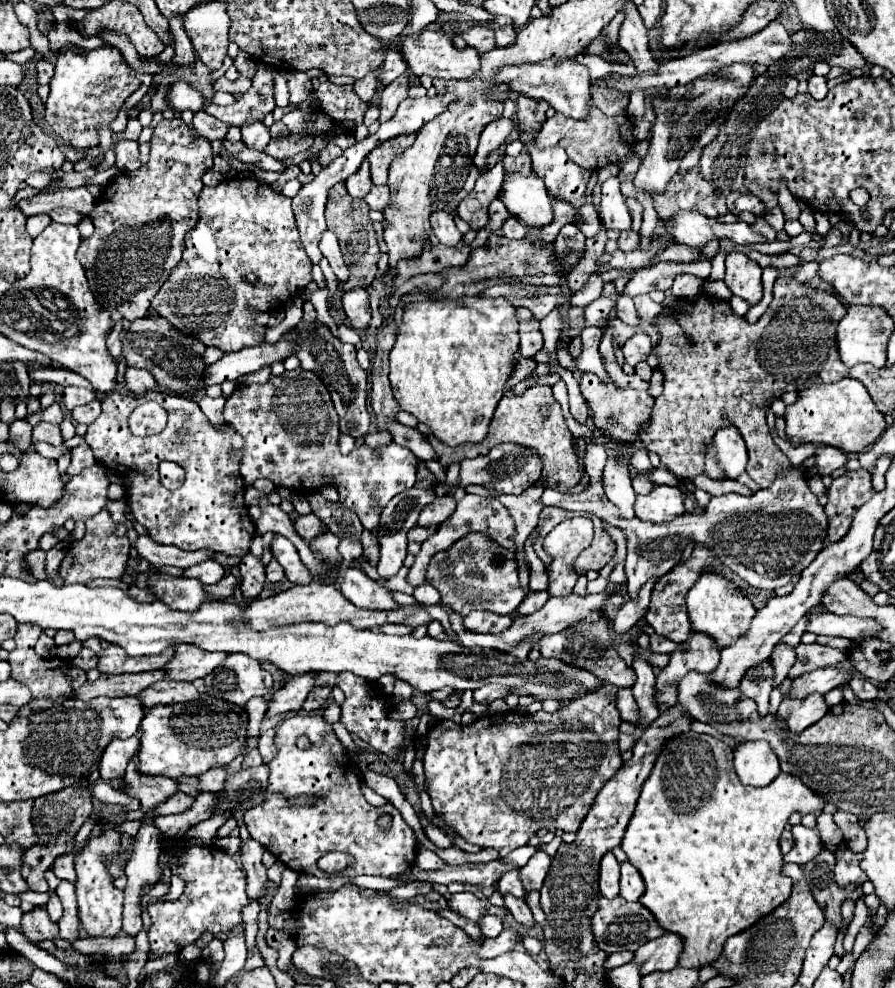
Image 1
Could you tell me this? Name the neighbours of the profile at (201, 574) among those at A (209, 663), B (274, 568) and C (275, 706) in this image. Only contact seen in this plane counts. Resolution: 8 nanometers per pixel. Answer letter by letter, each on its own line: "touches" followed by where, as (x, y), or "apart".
A: apart
B: apart
C: apart

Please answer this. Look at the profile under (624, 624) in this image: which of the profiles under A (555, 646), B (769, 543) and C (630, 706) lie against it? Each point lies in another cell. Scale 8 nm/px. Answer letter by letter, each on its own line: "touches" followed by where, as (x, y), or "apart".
A: touches (611, 629)
B: touches (640, 588)
C: apart

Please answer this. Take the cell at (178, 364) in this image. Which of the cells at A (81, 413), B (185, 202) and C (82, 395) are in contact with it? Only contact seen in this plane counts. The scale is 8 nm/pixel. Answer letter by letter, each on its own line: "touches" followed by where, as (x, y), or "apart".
A: apart
B: touches (138, 318)
C: apart

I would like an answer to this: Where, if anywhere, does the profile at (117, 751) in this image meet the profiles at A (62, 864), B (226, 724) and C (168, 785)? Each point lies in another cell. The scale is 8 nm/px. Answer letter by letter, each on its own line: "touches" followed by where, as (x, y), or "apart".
A: apart
B: touches (139, 743)
C: touches (125, 769)

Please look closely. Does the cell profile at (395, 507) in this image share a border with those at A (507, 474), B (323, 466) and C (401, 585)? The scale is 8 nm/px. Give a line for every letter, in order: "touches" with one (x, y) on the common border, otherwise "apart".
A: apart
B: touches (388, 502)
C: touches (396, 573)

